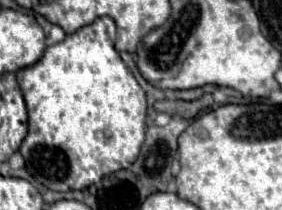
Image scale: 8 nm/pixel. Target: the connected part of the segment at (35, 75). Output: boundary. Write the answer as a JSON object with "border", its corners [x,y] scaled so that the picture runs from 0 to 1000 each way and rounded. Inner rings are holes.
{"border":[[[340,86],[326,114],[291,124],[291,133],[270,143],[262,162],[241,162],[220,200],[170,219],[170,229],[156,238],[156,267],[149,267],[128,305],[113,305],[113,314],[78,324],[78,333],[57,343],[71,429],[78,429],[78,448],[85,448],[85,486],[92,486],[92,514],[99,514],[99,638],[92,638],[92,657],[85,657],[78,686],[71,686],[71,733],[78,733],[85,762],[92,762],[99,819],[106,819],[128,857],[142,857],[163,895],[177,895],[177,905],[206,905],[206,914],[298,905],[298,895],[312,895],[319,876],[348,867],[362,838],[383,838],[383,829],[418,819],[418,810],[433,810],[433,800],[454,800],[454,790],[482,762],[482,743],[489,743],[489,724],[496,724],[496,695],[504,695],[504,676],[511,676],[511,629],[518,629],[518,448],[511,448],[511,429],[496,419],[496,400],[482,390],[475,352],[440,314],[433,276],[426,276],[418,248],[404,238],[404,200],[390,190],[390,162],[408,133],[411,114],[394,86]]]}

